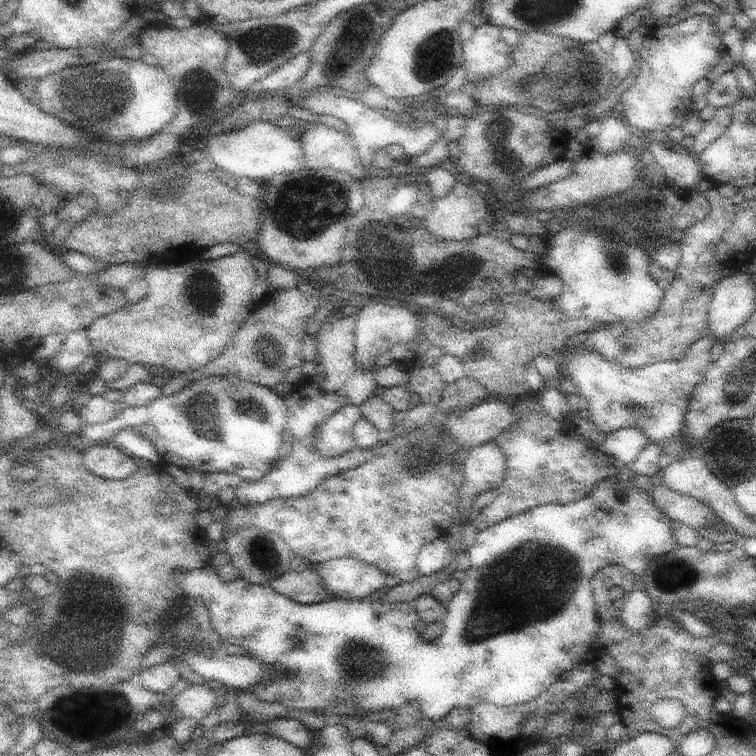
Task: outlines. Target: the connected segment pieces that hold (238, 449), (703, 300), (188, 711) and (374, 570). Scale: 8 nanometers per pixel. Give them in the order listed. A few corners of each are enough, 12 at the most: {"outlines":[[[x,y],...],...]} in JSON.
{"outlines":[[[200,374],[81,423],[92,442],[152,424],[162,459],[259,481],[280,466],[285,399]],[[714,186],[706,218],[655,315],[577,338],[622,368],[679,361],[711,334],[724,266],[716,249],[736,205]],[[213,683],[191,686],[173,698],[171,719],[200,721],[217,712]],[[352,557],[324,561],[327,591],[364,599],[387,589],[386,575]]]}

